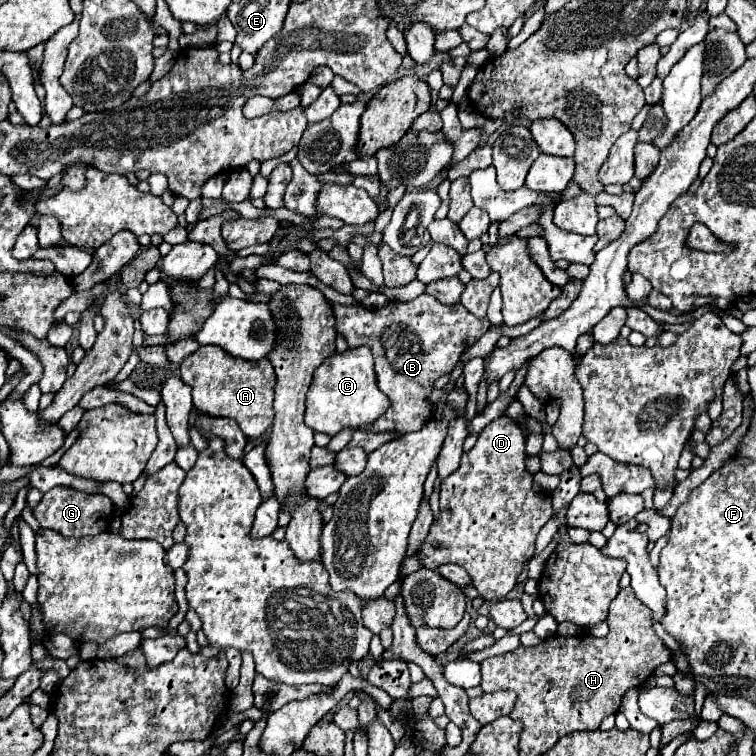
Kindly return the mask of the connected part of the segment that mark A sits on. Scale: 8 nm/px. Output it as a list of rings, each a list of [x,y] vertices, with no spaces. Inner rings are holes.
[[[200,346],[180,364],[180,378],[192,388],[194,408],[210,416],[226,416],[236,420],[248,438],[258,438],[264,434],[274,420],[272,400],[276,376],[268,358],[248,362],[228,356],[228,352],[220,346]]]

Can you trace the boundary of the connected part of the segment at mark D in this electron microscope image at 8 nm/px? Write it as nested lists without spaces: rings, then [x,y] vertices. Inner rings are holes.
[[[500,416],[490,422],[470,452],[462,454],[460,468],[454,470],[440,486],[440,516],[430,528],[418,556],[426,568],[436,570],[436,564],[460,564],[472,578],[472,586],[484,600],[496,602],[504,598],[518,582],[522,566],[534,556],[534,542],[540,528],[552,518],[550,494],[532,490],[532,474],[522,468],[526,462],[526,436],[518,422]]]

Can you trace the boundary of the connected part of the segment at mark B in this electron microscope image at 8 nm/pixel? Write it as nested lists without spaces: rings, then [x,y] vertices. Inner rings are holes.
[[[422,294],[410,302],[390,302],[384,308],[354,308],[354,306],[334,306],[336,314],[336,330],[346,336],[348,346],[370,346],[374,354],[374,364],[376,364],[376,378],[380,390],[390,398],[390,408],[386,414],[382,414],[372,426],[360,426],[362,432],[390,432],[396,436],[420,430],[432,416],[434,416],[434,404],[430,402],[430,394],[434,392],[434,382],[446,374],[452,372],[452,368],[458,364],[460,356],[468,346],[472,346],[490,326],[488,318],[476,318],[470,314],[462,304],[456,306],[446,306],[440,304],[436,298]]]

